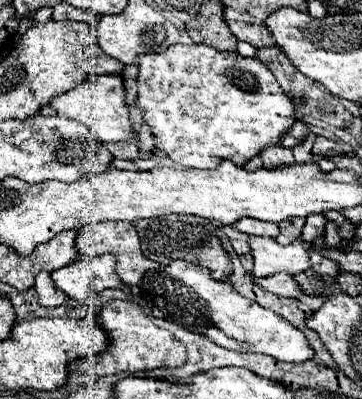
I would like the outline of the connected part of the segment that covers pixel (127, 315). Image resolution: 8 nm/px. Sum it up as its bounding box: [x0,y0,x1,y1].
[69,299,187,375]

